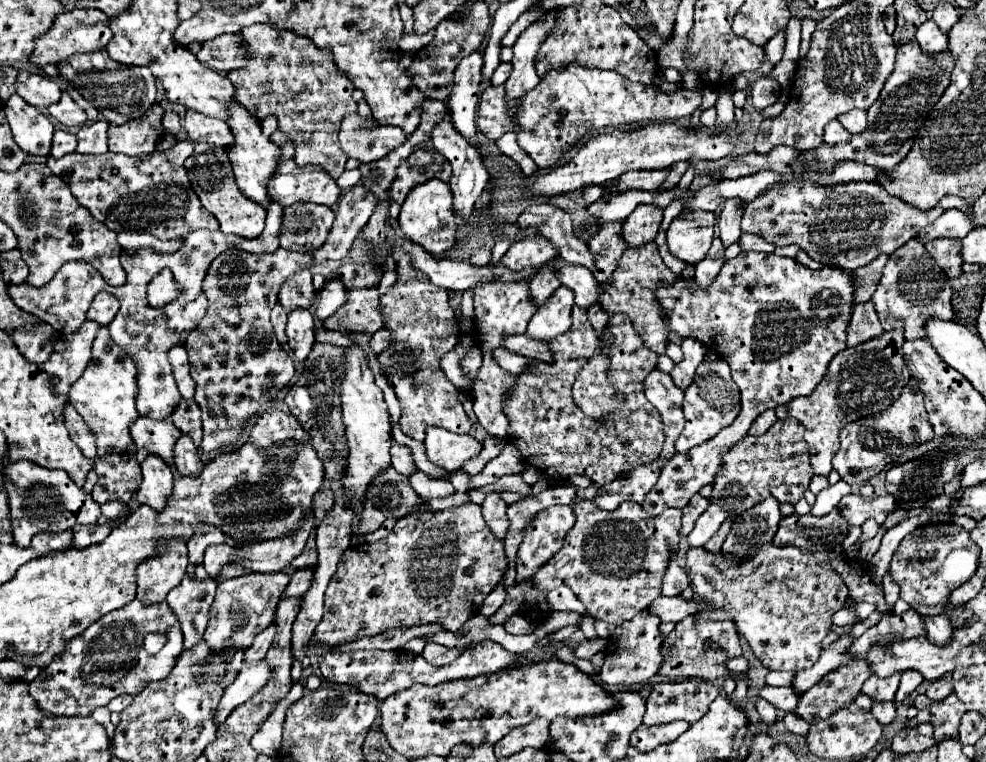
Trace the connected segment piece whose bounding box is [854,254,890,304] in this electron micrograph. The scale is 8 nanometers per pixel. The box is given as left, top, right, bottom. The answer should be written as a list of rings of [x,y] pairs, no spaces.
[[[882,254],[882,256],[878,256],[876,260],[872,260],[870,264],[866,264],[864,268],[860,268],[860,270],[854,270],[854,276],[856,276],[856,300],[854,300],[854,304],[858,304],[858,302],[866,302],[866,300],[870,300],[870,296],[874,294],[874,290],[876,290],[876,286],[878,286],[878,280],[880,280],[880,276],[882,276],[882,268],[884,268],[884,264],[886,264],[886,260],[888,260],[890,256],[886,256],[886,254]]]

